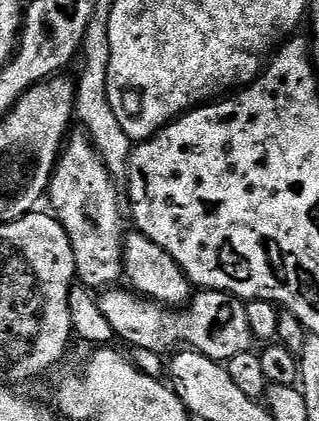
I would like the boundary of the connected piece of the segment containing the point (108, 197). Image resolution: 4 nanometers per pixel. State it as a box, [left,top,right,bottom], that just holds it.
[49,134,125,289]

